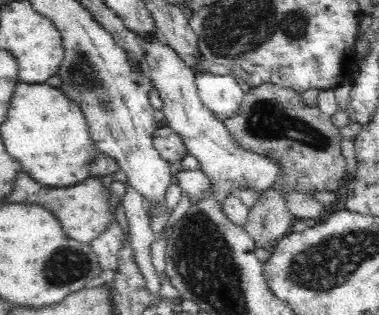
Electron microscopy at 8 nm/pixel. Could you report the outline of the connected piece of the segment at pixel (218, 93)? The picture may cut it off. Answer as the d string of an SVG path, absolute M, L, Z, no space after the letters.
M206 72L198 74L195 75L195 87L200 100L204 103L204 107L212 111L216 118L223 121L234 116L235 112L238 112L239 104L247 93L247 88L241 86L234 75L216 75Z

